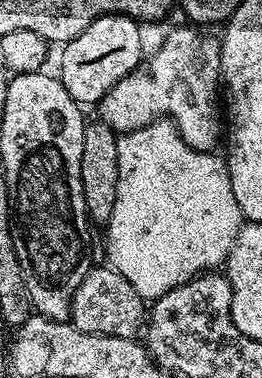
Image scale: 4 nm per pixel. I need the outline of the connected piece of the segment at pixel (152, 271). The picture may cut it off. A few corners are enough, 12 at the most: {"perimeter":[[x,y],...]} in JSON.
{"perimeter":[[118,136],[108,264],[152,303],[224,266],[226,158]]}

